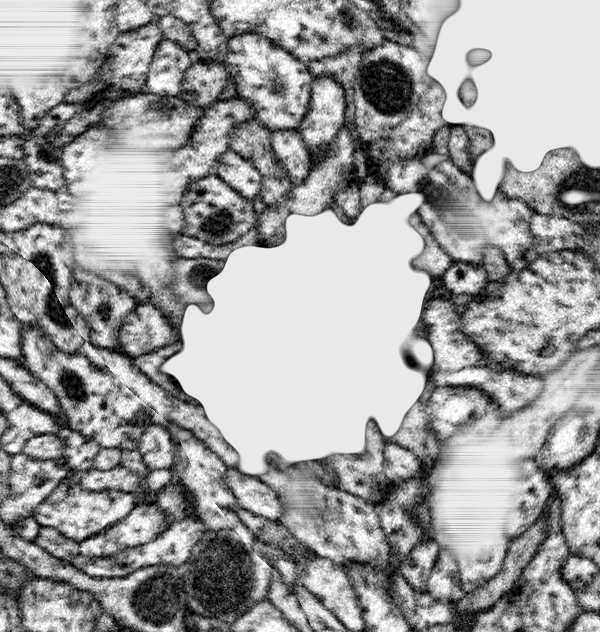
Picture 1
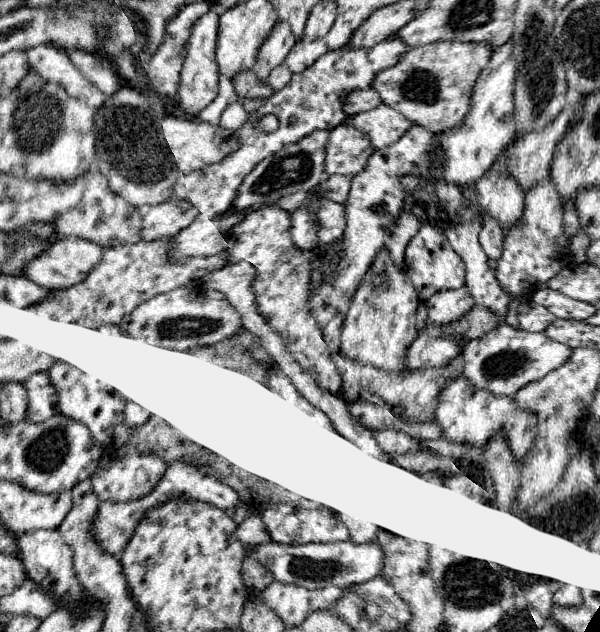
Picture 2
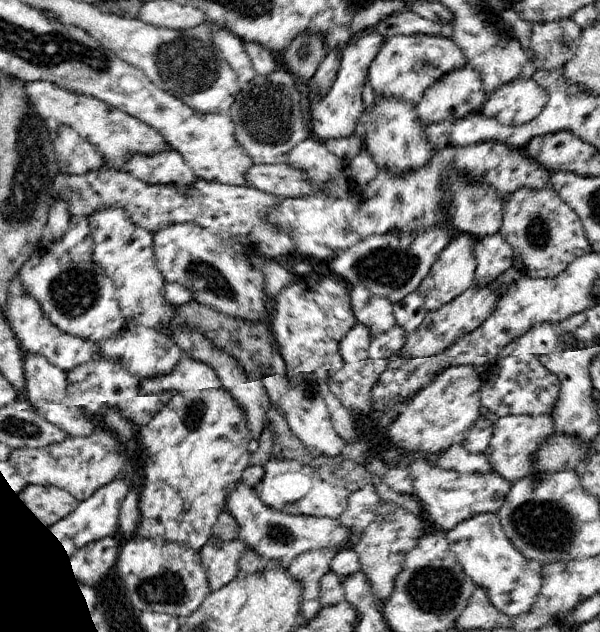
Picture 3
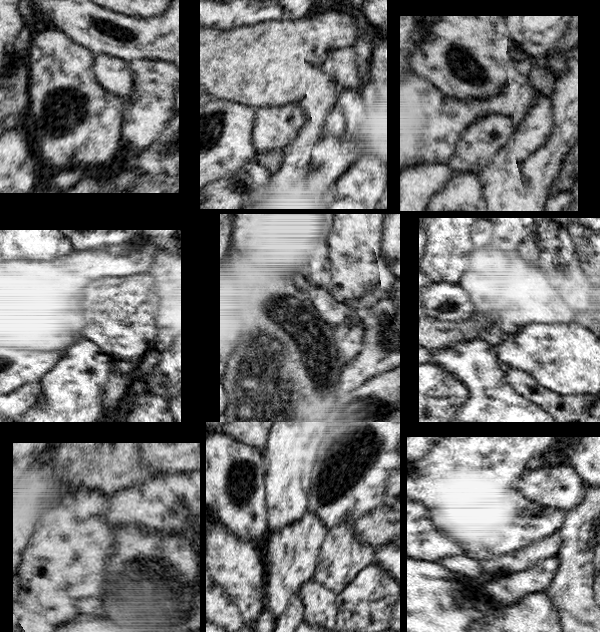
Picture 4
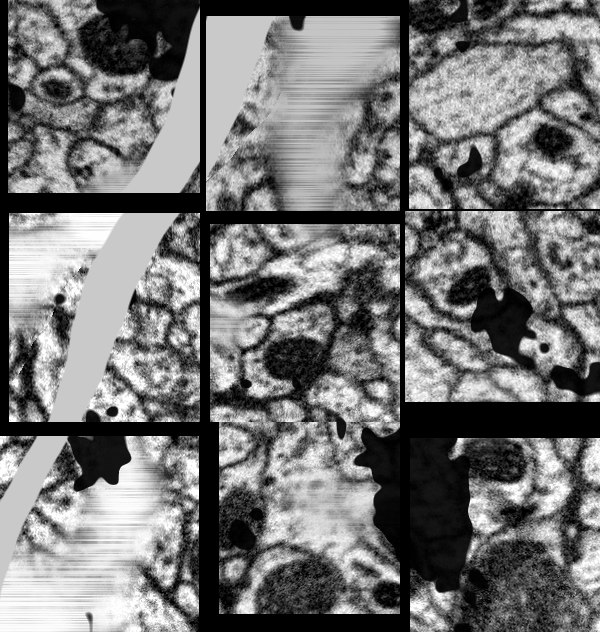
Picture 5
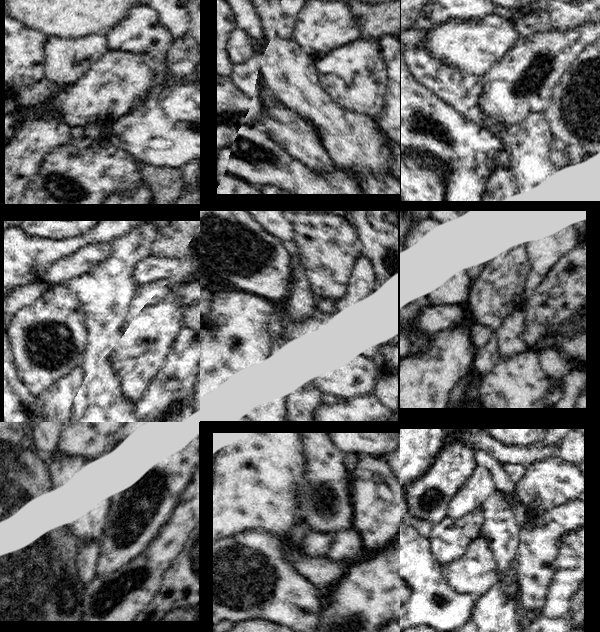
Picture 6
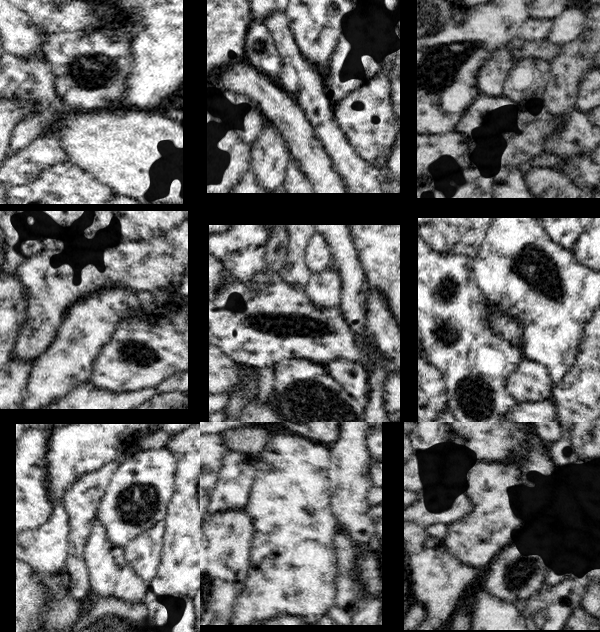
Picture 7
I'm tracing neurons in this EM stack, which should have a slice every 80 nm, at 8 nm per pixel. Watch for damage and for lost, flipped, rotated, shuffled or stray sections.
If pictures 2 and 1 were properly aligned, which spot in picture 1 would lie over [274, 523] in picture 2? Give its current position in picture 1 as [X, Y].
[441, 272]

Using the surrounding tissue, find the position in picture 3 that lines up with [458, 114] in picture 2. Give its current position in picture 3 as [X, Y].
[554, 273]

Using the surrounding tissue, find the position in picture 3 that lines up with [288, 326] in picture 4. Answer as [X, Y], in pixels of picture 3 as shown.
[13, 189]

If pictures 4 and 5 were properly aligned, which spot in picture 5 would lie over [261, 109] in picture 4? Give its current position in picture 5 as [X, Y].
[493, 131]

